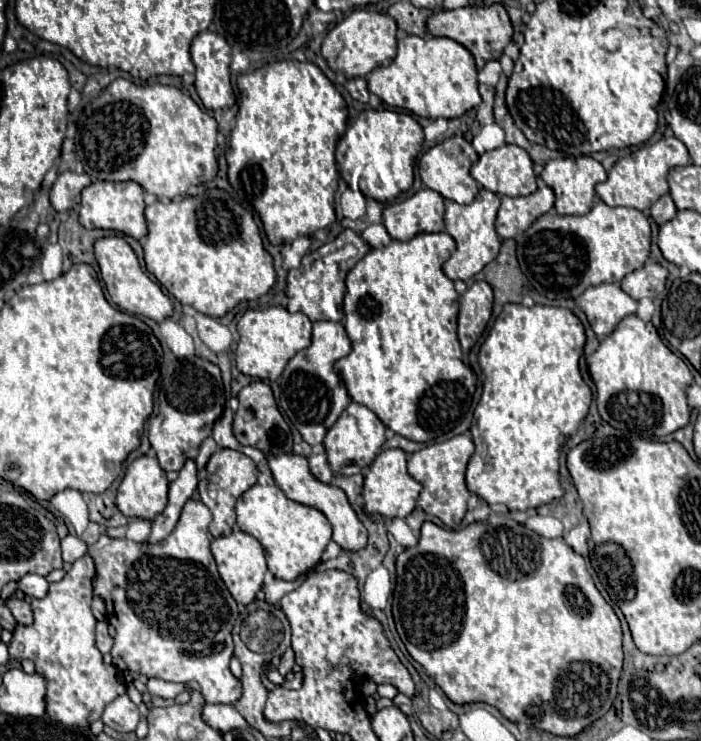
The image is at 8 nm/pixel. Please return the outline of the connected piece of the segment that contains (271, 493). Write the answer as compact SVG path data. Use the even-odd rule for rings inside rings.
M255 484L237 500L237 526L261 542L267 568L279 580L297 580L301 574L311 572L331 540L331 524L323 512L289 500L275 484Z

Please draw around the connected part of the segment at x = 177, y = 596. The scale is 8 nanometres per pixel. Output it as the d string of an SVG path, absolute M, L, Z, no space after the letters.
M189 500L183 506L181 518L175 530L159 544L139 544L127 538L101 536L89 546L89 556L95 562L97 574L93 578L93 596L103 600L107 608L107 620L115 628L115 644L111 656L121 656L133 674L143 674L147 678L161 678L169 682L189 682L195 680L201 686L201 694L209 704L235 704L243 686L229 670L229 660L233 656L231 630L239 616L237 602L225 588L215 558L209 550L211 534L209 524L213 514L199 500Z

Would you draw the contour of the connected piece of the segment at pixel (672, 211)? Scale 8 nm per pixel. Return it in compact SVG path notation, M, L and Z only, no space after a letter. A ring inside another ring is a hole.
M669 194L661 196L661 198L651 206L651 218L653 218L659 226L665 224L667 220L675 218L675 214L677 214L677 208L675 208L675 204L673 204L673 200L671 200Z

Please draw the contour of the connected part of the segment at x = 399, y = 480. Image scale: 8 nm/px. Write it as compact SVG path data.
M399 448L395 450L383 450L375 462L367 468L365 480L363 480L363 500L365 510L369 514L379 514L387 520L391 518L405 518L413 512L417 496L421 492L421 484L409 476L407 472L407 454Z

